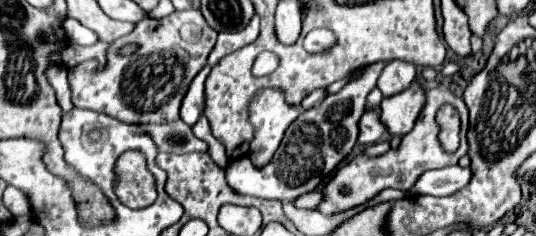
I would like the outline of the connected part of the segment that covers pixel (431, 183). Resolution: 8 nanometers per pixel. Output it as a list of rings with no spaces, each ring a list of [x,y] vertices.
[[[458,164],[442,170],[430,170],[418,178],[418,184],[414,184],[414,188],[410,188],[410,196],[418,194],[446,196],[464,188],[468,182],[470,182],[470,168],[460,168]]]

